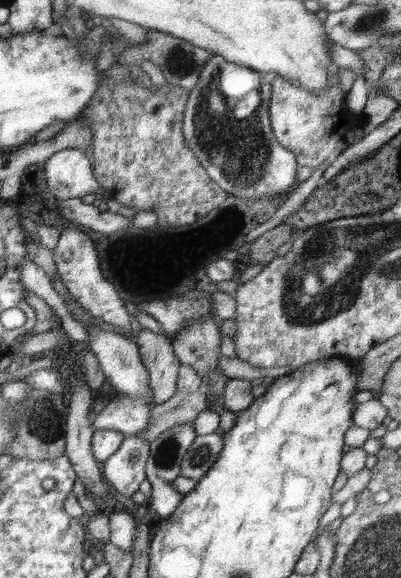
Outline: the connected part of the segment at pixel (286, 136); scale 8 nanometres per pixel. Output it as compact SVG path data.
M338 70L331 71L327 86L321 90L305 90L290 82L288 78L276 77L270 94L270 127L276 141L293 153L298 167L309 167L313 172L324 162L340 156L346 148L355 143L353 129L370 127L369 122L358 115L354 116L347 106L346 96L338 87Z

